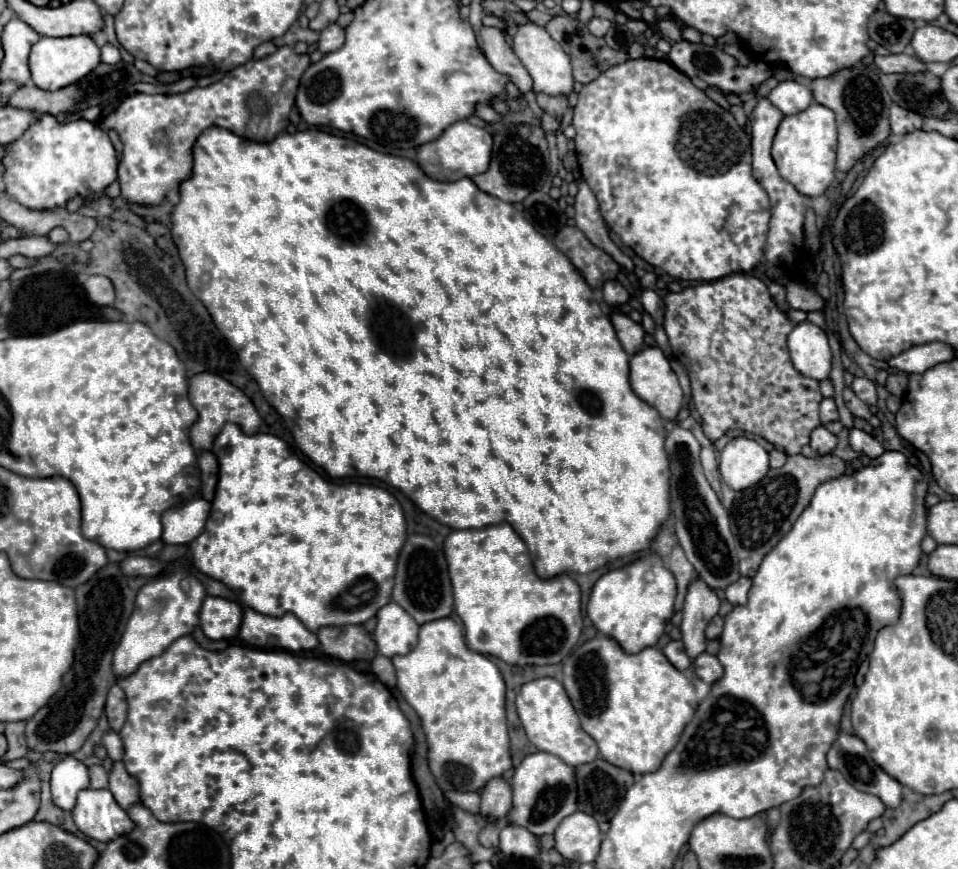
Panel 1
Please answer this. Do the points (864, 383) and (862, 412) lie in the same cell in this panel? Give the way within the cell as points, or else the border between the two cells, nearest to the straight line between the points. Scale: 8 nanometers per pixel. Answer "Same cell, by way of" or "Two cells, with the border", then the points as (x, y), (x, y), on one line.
Two cells, with the border (851, 387), (853, 389), (853, 392), (863, 402), (866, 402), (868, 405), (870, 405)

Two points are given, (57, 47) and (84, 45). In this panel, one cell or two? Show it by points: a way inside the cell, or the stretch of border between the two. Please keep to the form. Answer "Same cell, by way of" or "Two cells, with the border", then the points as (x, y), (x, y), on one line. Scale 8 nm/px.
Same cell, by way of (70, 44)

